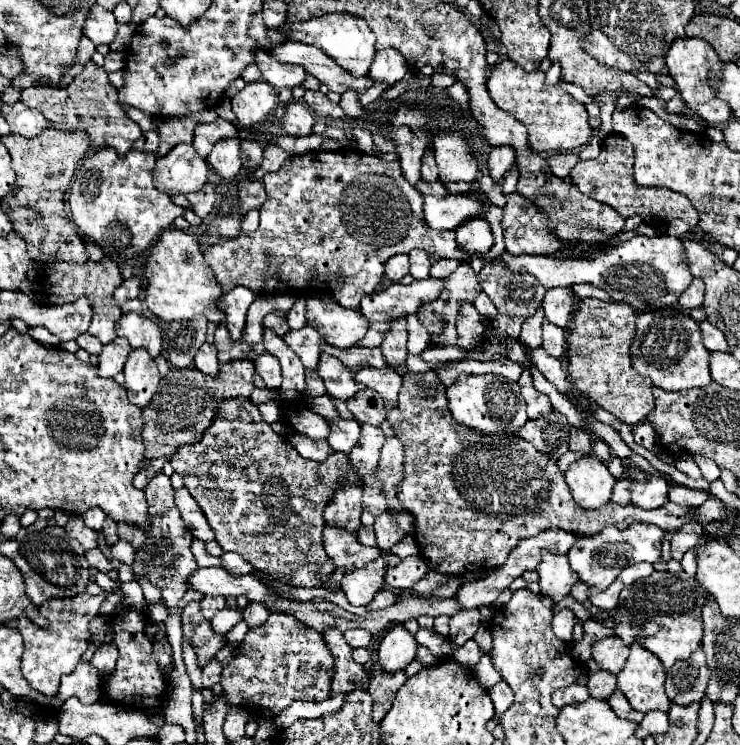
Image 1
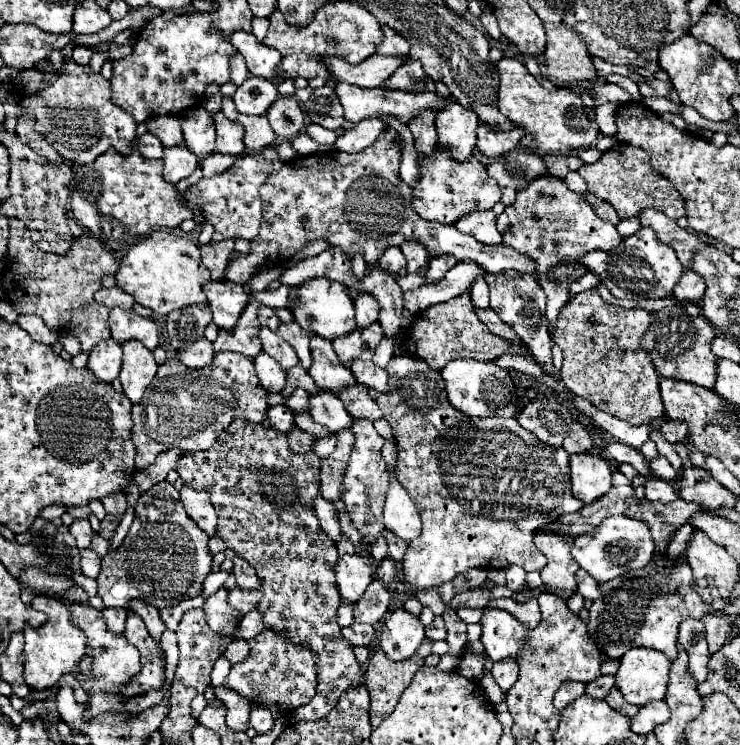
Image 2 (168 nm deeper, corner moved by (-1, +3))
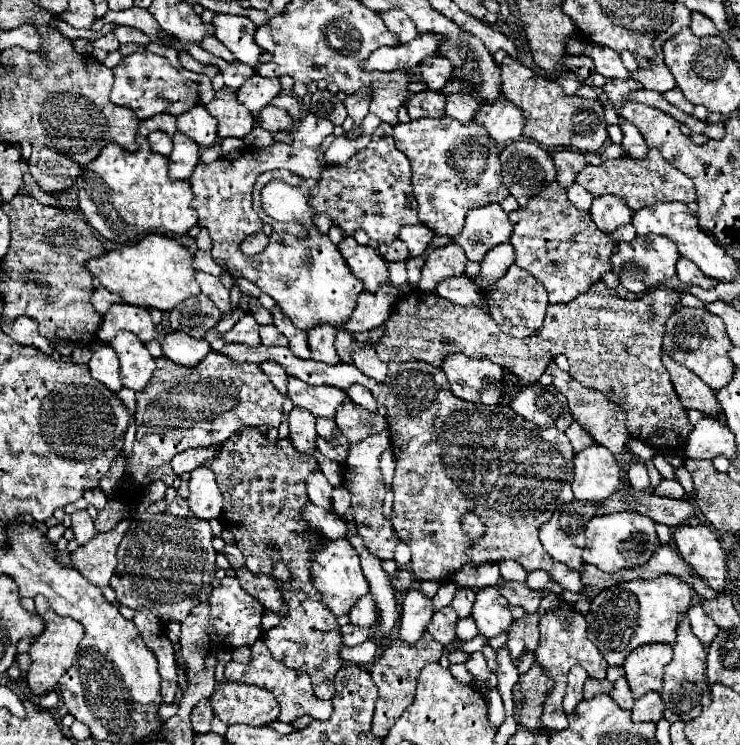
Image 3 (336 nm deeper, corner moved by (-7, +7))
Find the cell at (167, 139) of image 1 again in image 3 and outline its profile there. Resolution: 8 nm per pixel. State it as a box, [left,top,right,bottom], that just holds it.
[139,113,177,137]

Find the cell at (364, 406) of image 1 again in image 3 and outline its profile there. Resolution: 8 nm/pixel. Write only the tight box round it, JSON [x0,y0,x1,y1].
[347,385,387,417]

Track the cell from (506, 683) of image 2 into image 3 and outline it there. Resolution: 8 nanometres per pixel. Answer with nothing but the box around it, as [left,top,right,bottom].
[507,613,539,665]

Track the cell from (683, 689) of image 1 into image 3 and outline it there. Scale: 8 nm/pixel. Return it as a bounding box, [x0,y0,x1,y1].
[687,603,719,647]

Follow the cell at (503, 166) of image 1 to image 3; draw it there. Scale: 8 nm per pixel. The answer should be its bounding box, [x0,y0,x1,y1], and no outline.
[477,99,527,145]

